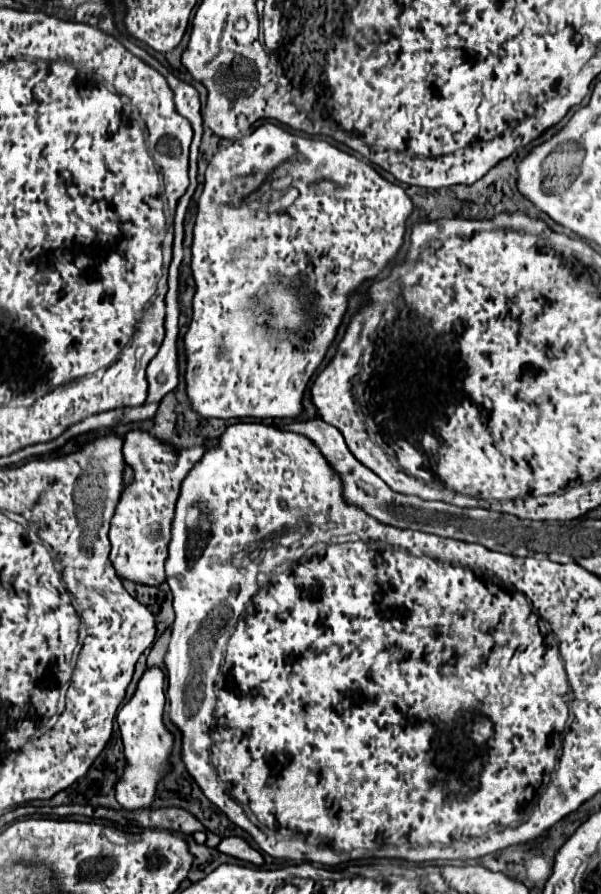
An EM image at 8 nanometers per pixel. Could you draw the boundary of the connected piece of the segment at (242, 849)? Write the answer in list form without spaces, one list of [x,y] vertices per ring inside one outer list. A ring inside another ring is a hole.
[[[237,836],[223,838],[217,848],[219,848],[223,854],[229,854],[229,856],[233,856],[233,858],[251,862],[251,864],[255,864],[255,866],[261,866],[261,864],[263,864],[261,852],[257,852],[255,848],[251,848],[243,838],[237,838]]]

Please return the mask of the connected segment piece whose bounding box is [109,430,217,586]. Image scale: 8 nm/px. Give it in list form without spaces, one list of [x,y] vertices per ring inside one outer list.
[[[131,430],[125,434],[123,454],[135,476],[133,482],[121,492],[109,530],[109,560],[119,578],[143,586],[159,586],[167,580],[165,560],[181,482],[191,472],[191,468],[203,458],[203,454],[213,446],[217,446],[215,440],[205,440],[205,444],[189,450],[173,450],[169,444],[161,442],[151,432]]]

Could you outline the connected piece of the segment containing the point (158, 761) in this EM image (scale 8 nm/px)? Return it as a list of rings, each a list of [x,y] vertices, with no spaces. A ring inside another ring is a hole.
[[[159,668],[145,670],[143,678],[139,680],[135,696],[121,708],[117,714],[127,768],[123,780],[117,784],[117,800],[125,810],[149,808],[155,796],[157,782],[161,780],[163,772],[169,768],[169,754],[173,748],[173,736],[163,726],[163,708],[165,708],[165,694],[163,694],[165,676]]]

